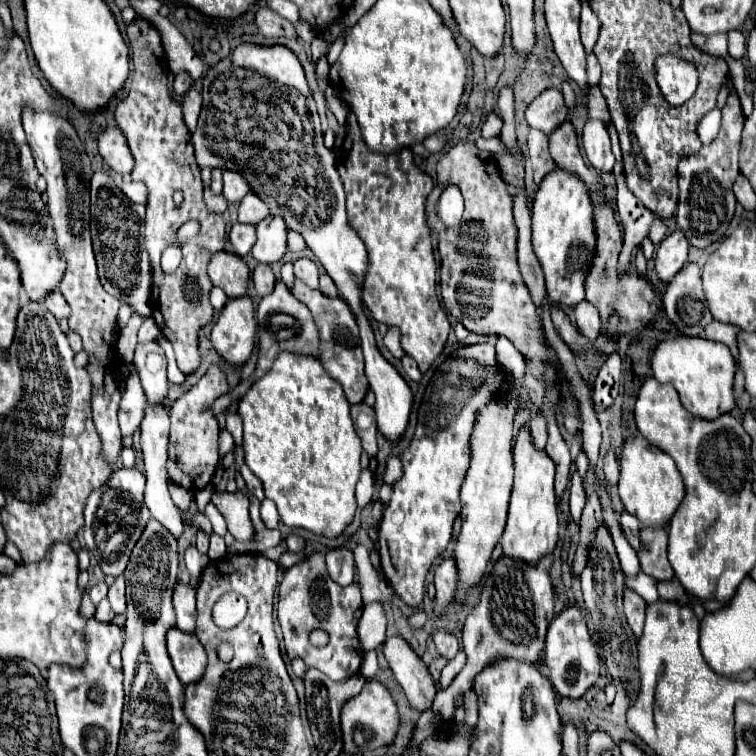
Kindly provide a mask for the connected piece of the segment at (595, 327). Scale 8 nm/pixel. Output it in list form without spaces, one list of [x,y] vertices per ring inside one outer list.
[[[582,302],[576,306],[576,324],[578,330],[588,338],[588,342],[596,342],[598,334],[600,334],[600,316],[598,310],[590,304],[590,302]]]

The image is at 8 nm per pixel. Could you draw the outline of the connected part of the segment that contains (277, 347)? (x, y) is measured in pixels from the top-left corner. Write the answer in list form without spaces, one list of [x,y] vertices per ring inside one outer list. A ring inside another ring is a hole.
[[[282,282],[276,284],[274,292],[264,296],[258,304],[258,340],[260,340],[260,358],[258,358],[258,366],[254,370],[254,374],[246,380],[240,382],[231,392],[218,398],[213,404],[213,412],[215,415],[225,413],[228,406],[230,406],[237,398],[244,396],[244,386],[250,388],[252,382],[256,382],[256,378],[262,378],[270,368],[272,362],[278,358],[280,352],[292,352],[292,354],[302,354],[302,356],[316,356],[320,358],[320,332],[316,330],[314,318],[308,310],[308,306],[304,306],[300,300],[296,300]]]

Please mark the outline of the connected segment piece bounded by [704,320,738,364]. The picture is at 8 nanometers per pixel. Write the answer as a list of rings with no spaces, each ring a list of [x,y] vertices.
[[[710,322],[706,328],[706,338],[710,338],[712,342],[722,342],[730,348],[730,352],[734,354],[736,358],[736,364],[738,364],[738,346],[736,346],[736,334],[738,334],[738,328],[732,326],[732,324],[722,324],[722,322]]]

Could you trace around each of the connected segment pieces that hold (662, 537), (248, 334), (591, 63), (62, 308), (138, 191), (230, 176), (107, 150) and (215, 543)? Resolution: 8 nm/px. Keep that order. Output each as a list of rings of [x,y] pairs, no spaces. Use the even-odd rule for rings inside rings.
[[[642,528],[640,538],[642,538],[642,548],[638,550],[638,558],[642,572],[656,580],[672,580],[674,570],[666,556],[668,548],[666,528]]]
[[[248,296],[228,300],[214,320],[212,346],[232,368],[242,368],[256,344],[256,318]]]
[[[588,54],[588,82],[590,82],[590,86],[596,86],[598,82],[600,82],[600,64],[598,64],[598,60],[596,60],[596,56],[594,54]]]
[[[52,292],[48,294],[46,300],[40,302],[48,312],[52,312],[56,316],[56,320],[64,320],[68,318],[70,310],[68,310],[68,302],[64,302],[64,296],[60,292]]]
[[[130,182],[126,184],[124,195],[135,204],[146,205],[147,203],[147,188],[142,182]]]
[[[224,170],[224,196],[228,202],[240,202],[250,192],[248,182],[232,170]]]
[[[110,126],[100,134],[98,150],[104,162],[118,174],[128,174],[134,168],[132,152],[128,150],[124,132],[118,126]]]
[[[212,534],[212,536],[210,536],[210,550],[208,550],[208,556],[214,558],[214,560],[226,556],[226,544],[224,544],[224,538],[222,538],[222,536],[218,536],[218,534]]]

